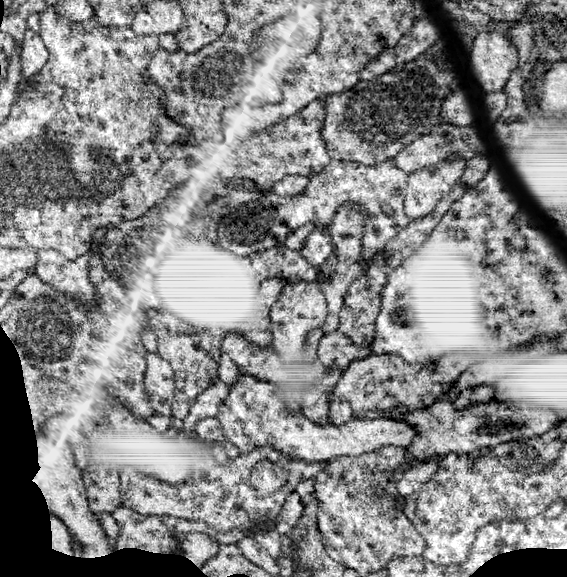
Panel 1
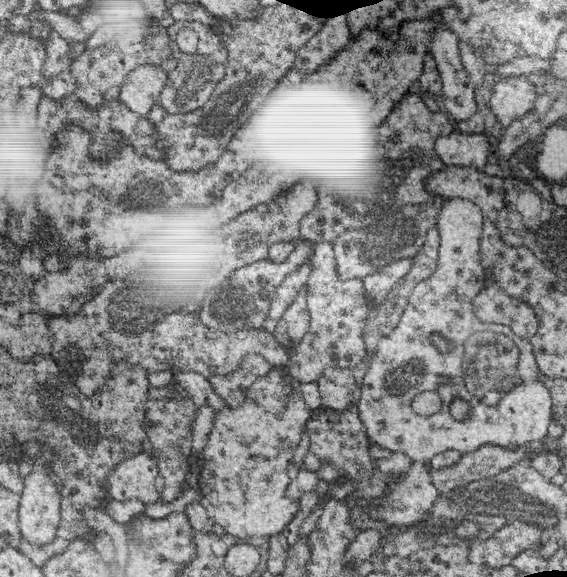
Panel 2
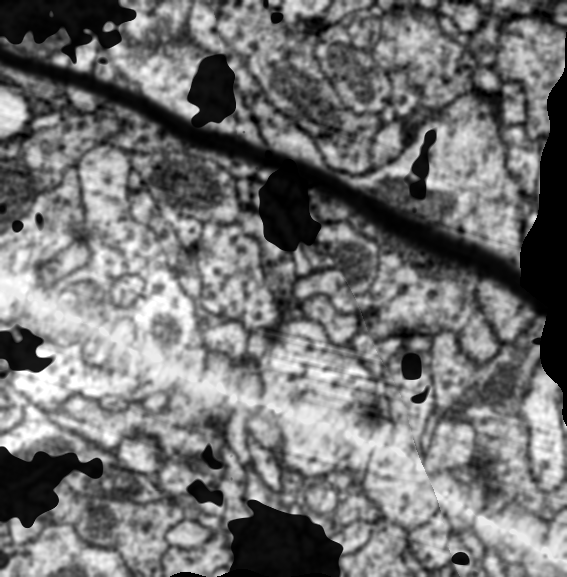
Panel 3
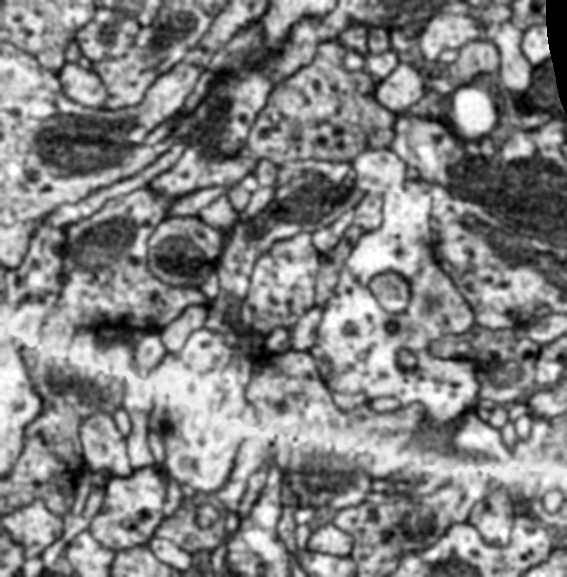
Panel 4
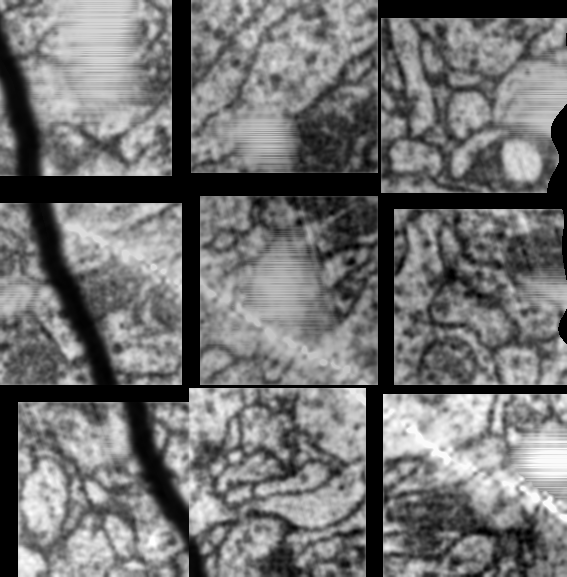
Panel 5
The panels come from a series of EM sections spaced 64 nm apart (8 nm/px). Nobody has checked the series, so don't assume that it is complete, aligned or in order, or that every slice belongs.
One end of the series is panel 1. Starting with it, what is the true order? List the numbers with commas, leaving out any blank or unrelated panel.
1, 5, 2, 3, 4

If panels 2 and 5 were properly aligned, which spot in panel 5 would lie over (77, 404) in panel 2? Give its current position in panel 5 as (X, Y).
(66, 378)

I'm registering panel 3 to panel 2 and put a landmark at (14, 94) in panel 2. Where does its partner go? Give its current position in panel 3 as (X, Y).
(534, 82)

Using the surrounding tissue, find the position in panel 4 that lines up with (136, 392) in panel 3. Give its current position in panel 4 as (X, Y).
(362, 398)

